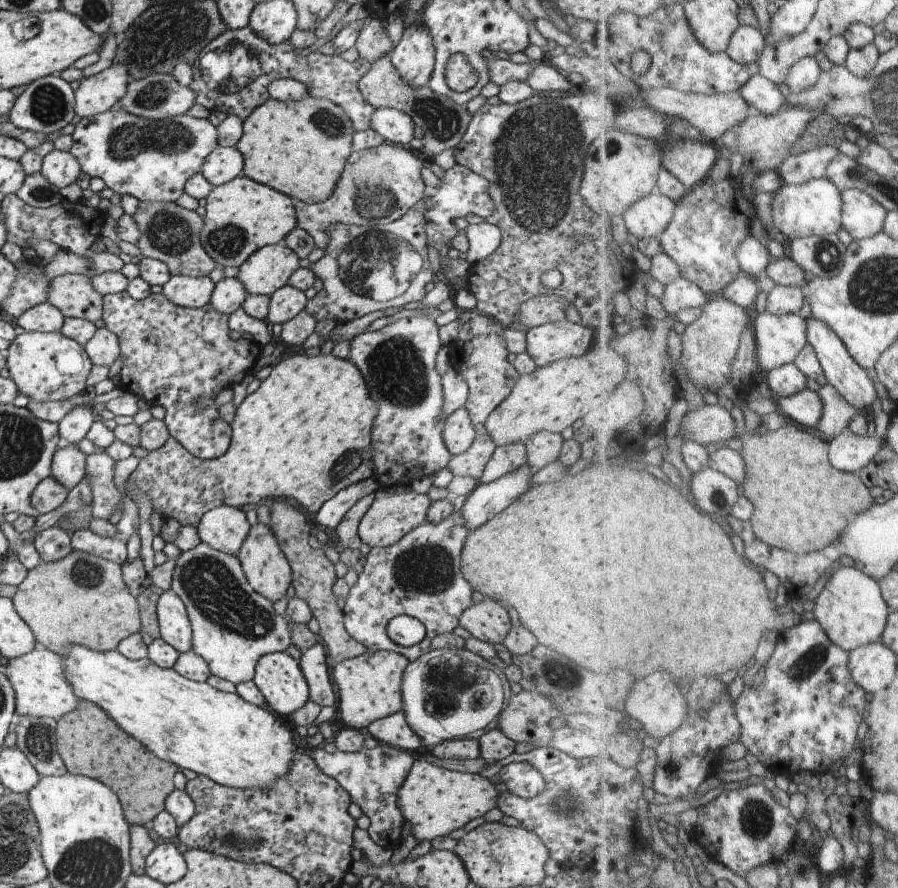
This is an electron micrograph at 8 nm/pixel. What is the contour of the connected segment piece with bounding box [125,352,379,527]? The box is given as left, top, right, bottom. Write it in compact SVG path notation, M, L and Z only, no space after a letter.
M299 352L297 355L286 358L286 360L276 361L273 364L271 374L261 382L258 389L252 394L246 395L237 408L234 421L230 424L233 431L231 444L226 452L213 459L201 459L194 456L188 449L185 449L176 439L170 437L164 446L157 448L155 451L150 451L147 456L140 459L138 466L128 479L128 482L135 488L135 492L125 494L128 494L132 500L144 495L150 497L153 504L153 512L158 510L164 519L176 518L182 527L184 525L197 527L204 514L220 505L248 509L254 508L260 502L273 501L272 498L295 498L307 514L316 514L324 502L332 498L340 489L352 483L366 480L375 473L371 430L373 429L374 419L378 414L378 405L375 400L372 400L362 373L349 358L341 359L333 356L331 353L329 355L319 353L316 356L308 356L306 353L301 354Z

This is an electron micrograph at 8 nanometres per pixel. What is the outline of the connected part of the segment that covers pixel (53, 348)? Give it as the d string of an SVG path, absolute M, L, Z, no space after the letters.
M22 332L6 349L5 357L20 394L38 402L64 401L78 394L87 388L87 378L94 367L85 348L60 332Z

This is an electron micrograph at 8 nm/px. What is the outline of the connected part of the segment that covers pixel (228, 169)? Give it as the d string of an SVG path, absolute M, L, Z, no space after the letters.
M216 147L203 162L201 173L210 184L226 184L242 175L244 159L236 147Z

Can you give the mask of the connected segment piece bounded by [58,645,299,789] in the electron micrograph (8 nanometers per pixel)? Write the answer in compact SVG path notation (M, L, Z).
M66 645L63 648L63 653L58 655L63 662L63 669L65 677L67 678L68 684L71 684L74 694L79 699L84 699L94 704L97 704L100 708L103 708L107 715L114 720L114 722L131 737L134 737L140 744L143 744L148 751L153 755L156 755L163 761L171 762L178 768L189 768L192 772L196 772L198 775L207 776L209 779L216 781L218 784L232 787L232 788L262 788L269 787L274 784L280 777L285 776L291 767L293 756L296 750L299 749L297 741L292 739L292 733L290 728L286 728L281 718L276 716L272 710L263 709L255 704L246 702L238 693L225 693L221 690L212 688L207 682L199 683L187 678L184 678L181 674L178 674L174 667L169 669L160 668L157 664L154 664L148 657L145 659L132 660L126 658L120 651L93 651L91 648L82 645Z

